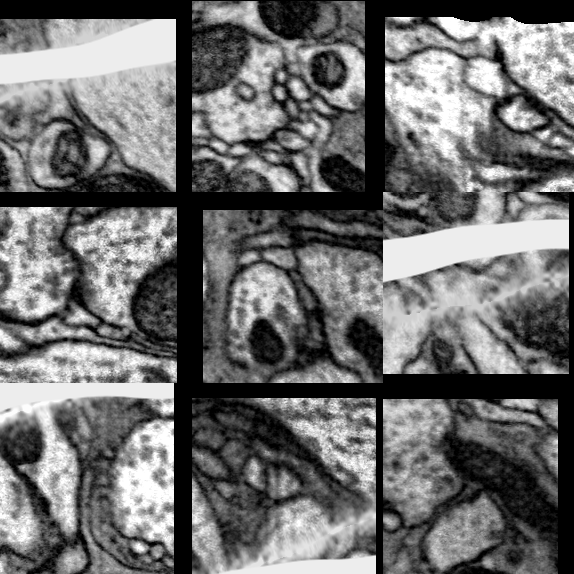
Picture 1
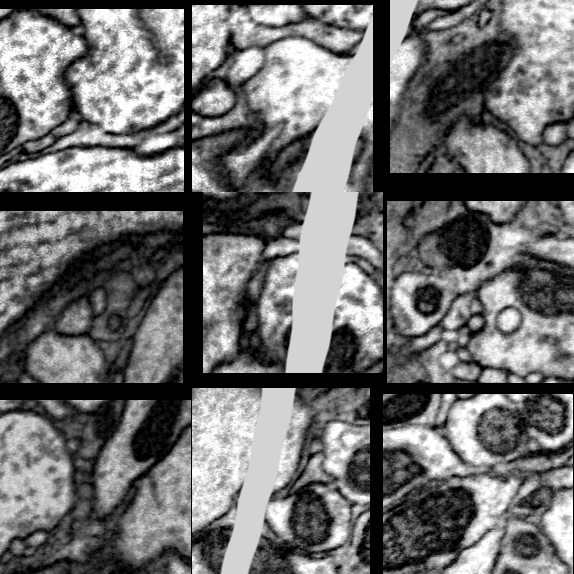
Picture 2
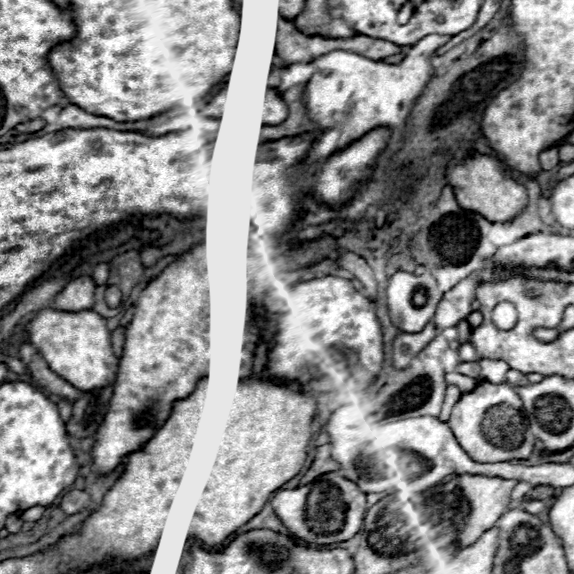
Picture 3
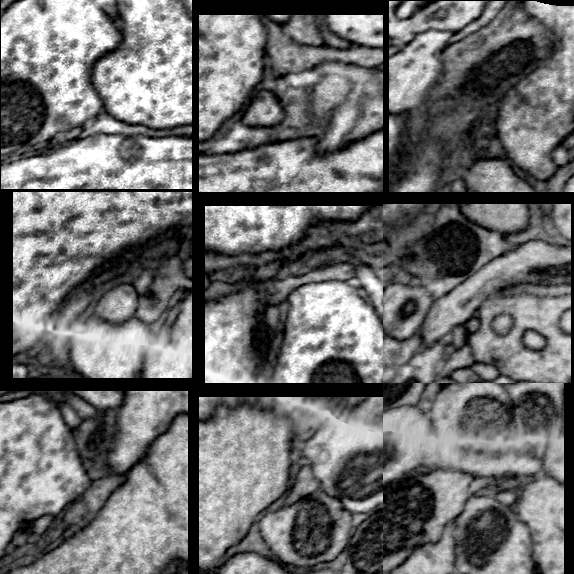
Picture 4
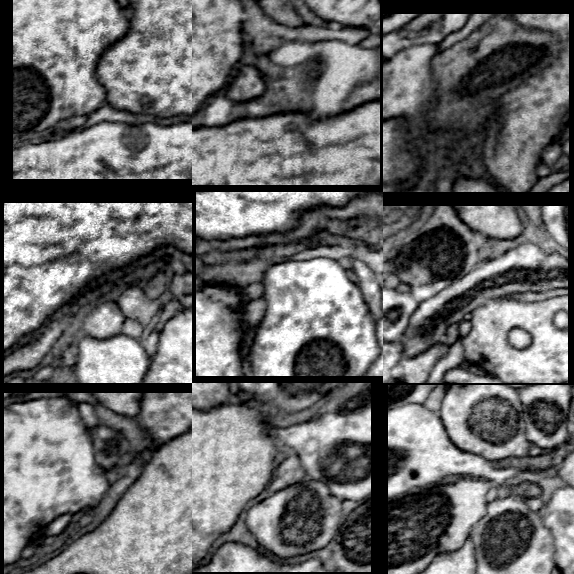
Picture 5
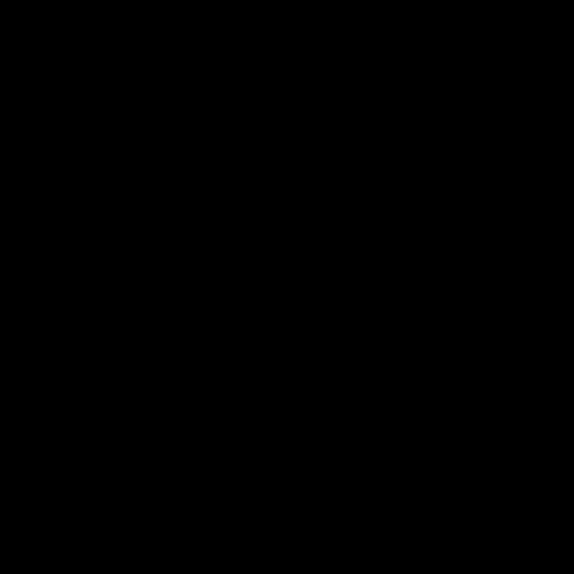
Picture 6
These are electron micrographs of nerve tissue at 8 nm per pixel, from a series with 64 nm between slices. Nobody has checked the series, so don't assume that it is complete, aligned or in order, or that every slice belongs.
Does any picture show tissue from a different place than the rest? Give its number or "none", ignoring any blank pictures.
none

